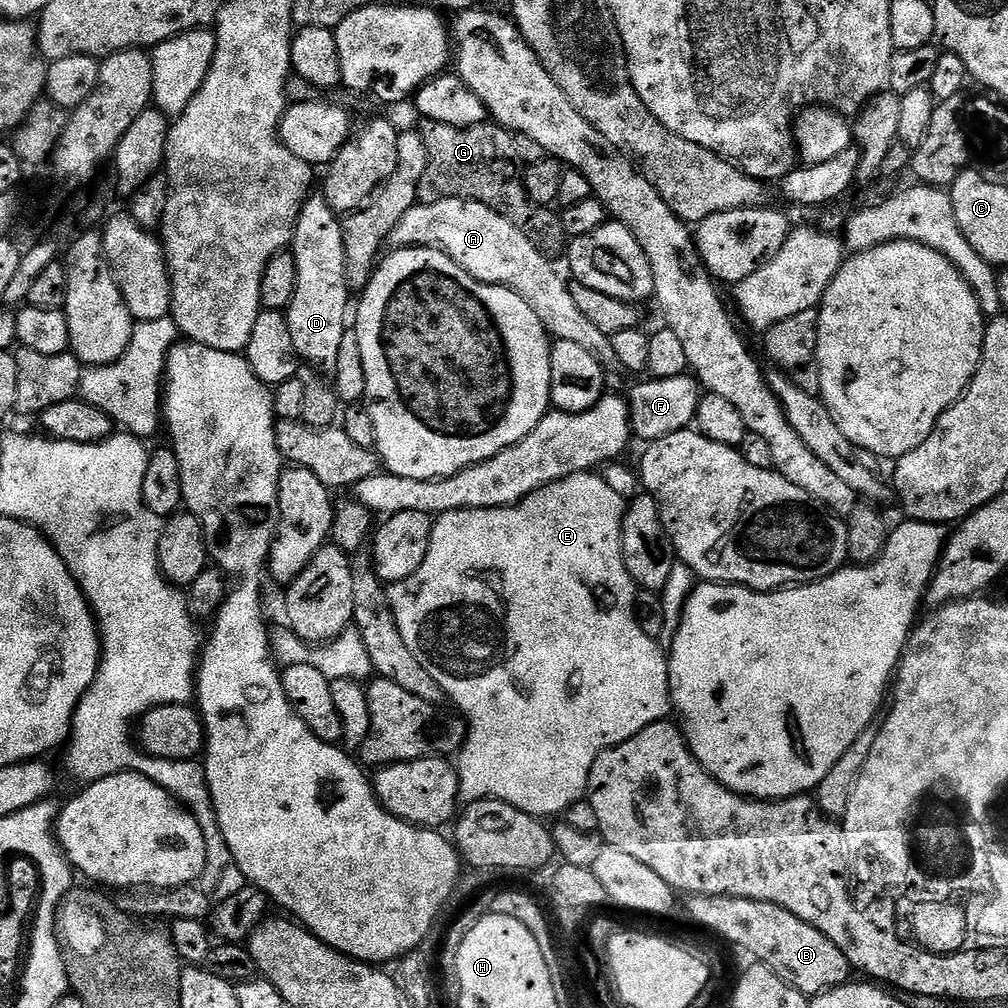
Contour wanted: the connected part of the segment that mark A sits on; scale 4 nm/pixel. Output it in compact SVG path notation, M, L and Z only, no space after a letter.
M439 200L433 204L416 203L406 210L402 222L394 226L391 243L396 248L438 248L472 275L487 284L500 284L519 292L538 314L549 335L557 341L582 345L593 351L602 340L598 326L587 318L574 301L569 285L556 272L555 264L537 248L527 232L476 200Z

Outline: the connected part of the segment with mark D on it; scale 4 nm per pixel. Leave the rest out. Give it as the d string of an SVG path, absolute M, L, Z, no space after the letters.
M309 195L300 211L290 251L298 266L298 286L286 315L296 355L312 364L339 365L344 348L344 327L350 324L350 293L346 282L344 225L323 195Z

